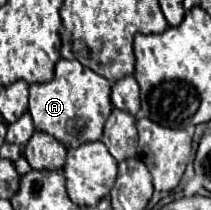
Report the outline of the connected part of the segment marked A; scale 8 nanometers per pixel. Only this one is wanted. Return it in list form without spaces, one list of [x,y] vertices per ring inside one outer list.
[[[61,58],[55,64],[55,78],[51,82],[31,84],[31,90],[29,90],[29,114],[33,116],[33,122],[35,122],[37,130],[51,134],[59,142],[63,142],[67,148],[77,148],[77,146],[81,146],[85,142],[95,142],[95,140],[99,140],[103,136],[105,120],[109,118],[109,112],[113,110],[109,92],[111,92],[109,80],[95,74],[91,68],[85,68],[77,60]]]

